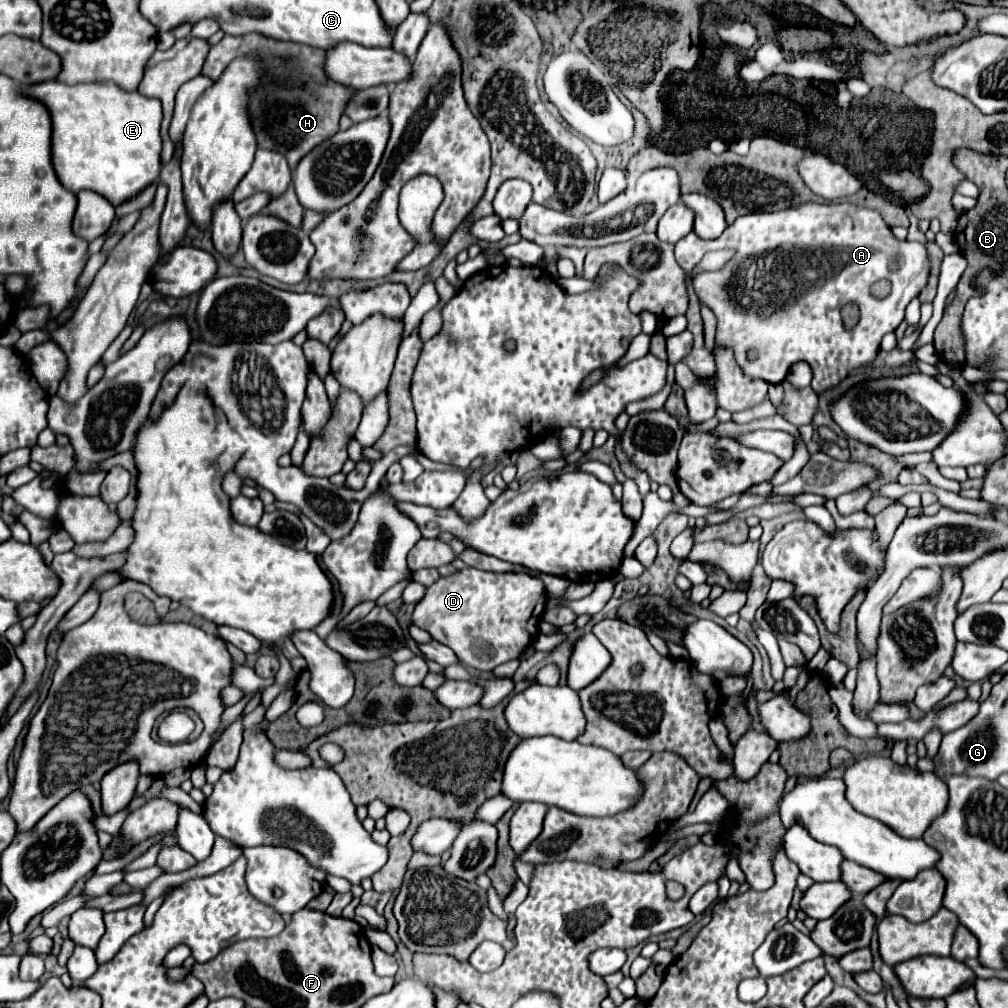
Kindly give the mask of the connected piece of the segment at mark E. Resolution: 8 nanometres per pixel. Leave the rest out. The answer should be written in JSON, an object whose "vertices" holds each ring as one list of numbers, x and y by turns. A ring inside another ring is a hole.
{"vertices":[[46,80,22,90,24,96,42,102,52,118,52,166,64,188,78,194,80,190,94,190,106,196,114,206,122,204,130,196,144,190,148,184,156,184,160,176,160,122,162,104,156,98,142,96,138,92,122,90,112,82,90,84,62,84,58,80]]}

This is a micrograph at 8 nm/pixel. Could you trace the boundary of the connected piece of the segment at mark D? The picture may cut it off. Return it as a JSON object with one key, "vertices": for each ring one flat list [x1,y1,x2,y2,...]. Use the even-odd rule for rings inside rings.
{"vertices":[[462,568,454,572,452,576,436,580,426,596,416,604,412,622,426,630,436,642,442,642,450,650,454,650,456,658,470,668,476,668,480,672,490,672,496,666,518,660,520,654,534,642,534,638,540,632,540,620,546,610,546,588,540,578,534,578,526,572,484,572,478,568]]}

